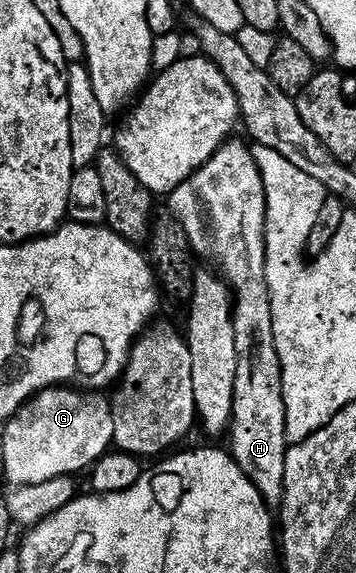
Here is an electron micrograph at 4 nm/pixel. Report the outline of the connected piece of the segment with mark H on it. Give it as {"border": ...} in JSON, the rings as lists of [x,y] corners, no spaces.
{"border":[[[215,153],[213,159],[168,194],[169,212],[184,227],[195,254],[218,264],[217,272],[233,294],[236,381],[229,448],[235,463],[260,491],[267,506],[278,507],[284,495],[288,442],[282,364],[276,353],[272,303],[265,279],[265,189],[252,153],[236,159],[226,161]]]}

